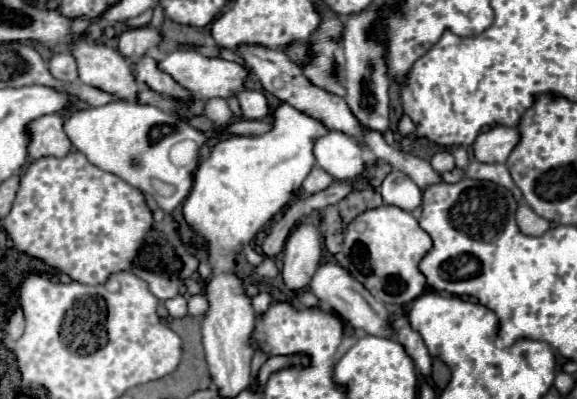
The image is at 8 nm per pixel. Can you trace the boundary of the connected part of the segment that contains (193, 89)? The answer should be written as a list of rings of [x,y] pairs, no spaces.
[[[178,49],[174,53],[168,53],[164,59],[158,61],[160,69],[164,73],[168,73],[176,83],[180,83],[184,89],[188,89],[190,93],[202,97],[202,99],[212,99],[212,97],[230,97],[234,93],[238,93],[244,87],[244,81],[248,77],[248,67],[242,67],[238,63],[230,63],[226,59],[210,59],[200,55],[194,49]]]

